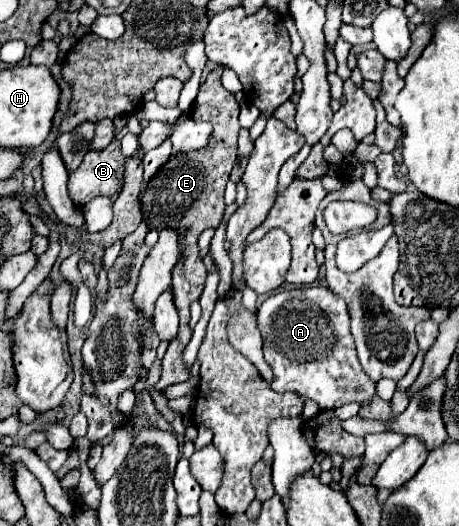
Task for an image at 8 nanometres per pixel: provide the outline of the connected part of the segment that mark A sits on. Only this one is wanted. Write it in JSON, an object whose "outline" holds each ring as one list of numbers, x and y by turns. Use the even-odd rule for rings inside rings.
{"outline":[[304,286,272,294,258,308,258,330,264,338,264,358,272,366,274,380,272,390,276,392,300,392,312,398,320,408,338,408,348,402,358,402,368,406,376,394,376,384,364,374,354,348,354,338,350,332,350,316,346,302,324,286]]}

